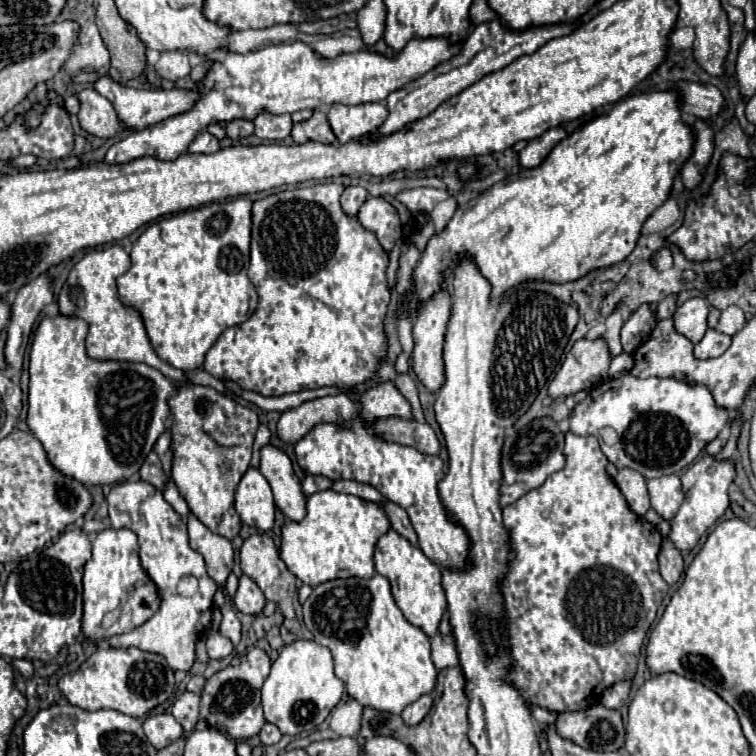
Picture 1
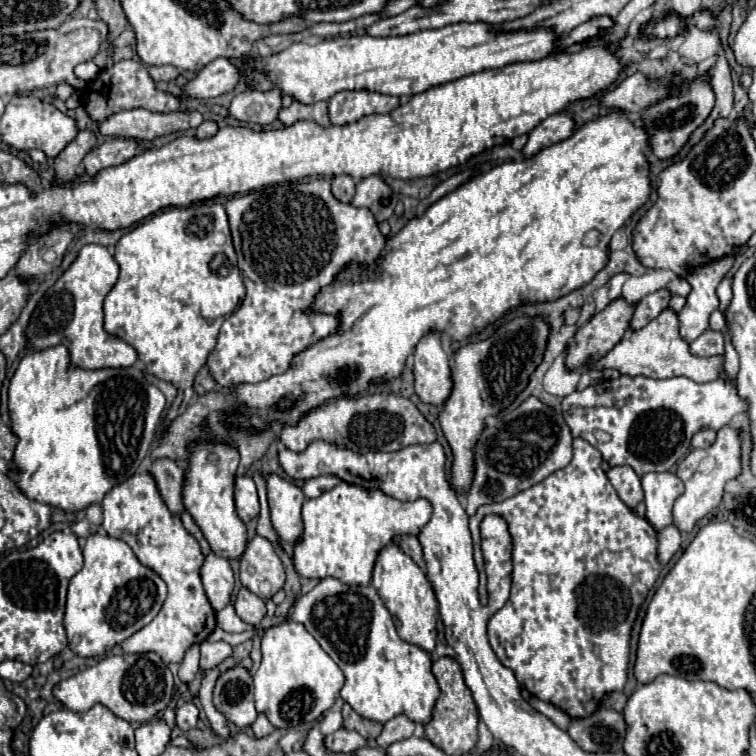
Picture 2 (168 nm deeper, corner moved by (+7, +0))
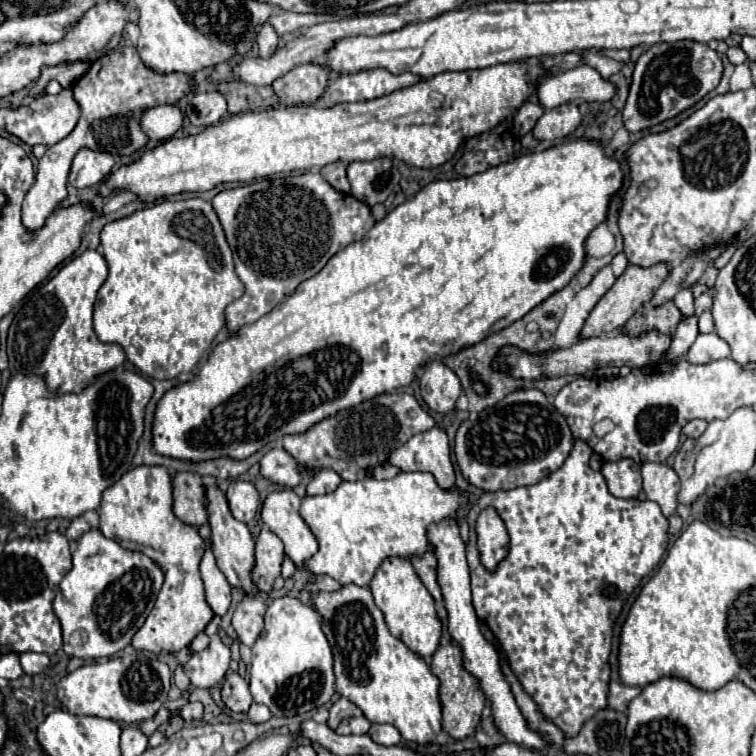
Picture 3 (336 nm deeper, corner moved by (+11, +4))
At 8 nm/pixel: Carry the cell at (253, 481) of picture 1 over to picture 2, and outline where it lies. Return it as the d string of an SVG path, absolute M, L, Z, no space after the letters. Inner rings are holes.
M244 474L236 478L236 490L234 490L234 500L236 500L236 512L242 522L250 522L258 518L260 504L258 504L258 494L256 494L256 484L252 476Z

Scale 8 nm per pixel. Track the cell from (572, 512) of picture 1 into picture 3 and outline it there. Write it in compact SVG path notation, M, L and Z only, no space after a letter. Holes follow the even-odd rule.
M576 440L562 468L532 486L486 492L468 514L468 566L476 614L500 640L524 692L536 702L540 714L564 732L564 738L576 736L586 720L606 708L612 624L640 580L658 566L670 542L668 518L660 512L660 506L650 500L614 498L606 488L604 476L590 470L590 454L590 446L584 440ZM488 506L504 520L510 538L508 556L496 570L482 566L476 546L476 518Z

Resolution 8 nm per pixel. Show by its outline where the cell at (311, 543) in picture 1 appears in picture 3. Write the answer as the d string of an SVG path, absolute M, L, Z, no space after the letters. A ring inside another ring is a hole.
M400 472L392 480L376 480L370 476L366 480L342 482L334 492L324 496L306 496L302 500L300 516L320 542L318 552L308 560L306 568L314 574L328 574L340 584L368 586L374 572L386 558L412 558L422 556L424 552L434 552L432 544L428 542L428 526L446 518L454 518L466 502L468 494L464 490L460 490L458 486L450 490L440 488L430 472Z

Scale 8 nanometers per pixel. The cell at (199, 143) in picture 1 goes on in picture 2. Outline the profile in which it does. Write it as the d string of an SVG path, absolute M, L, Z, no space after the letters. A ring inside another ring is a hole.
M204 122L196 128L196 138L206 140L206 138L212 138L216 132L218 132L218 126L214 122Z

